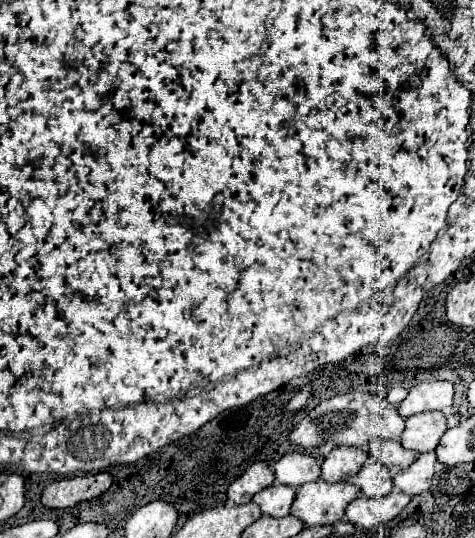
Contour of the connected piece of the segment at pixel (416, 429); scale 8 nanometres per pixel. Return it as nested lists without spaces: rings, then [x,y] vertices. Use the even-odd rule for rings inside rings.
[[[422,412],[406,420],[406,430],[402,432],[402,446],[418,454],[436,450],[440,438],[446,432],[446,416],[442,412]]]

